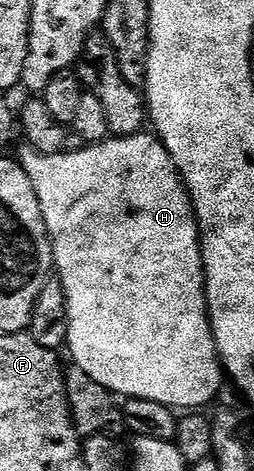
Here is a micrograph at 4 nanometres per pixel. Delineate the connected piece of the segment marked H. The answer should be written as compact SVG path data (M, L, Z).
M153 133L110 137L104 143L69 149L59 155L41 155L28 145L22 148L19 162L39 197L43 221L53 243L55 275L65 290L65 337L67 351L73 354L72 362L79 369L83 369L92 381L97 381L114 396L123 395L126 400L146 399L159 402L170 409L205 409L221 391L223 368L221 356L218 355L213 340L213 326L209 324L209 308L205 305L205 266L201 260L201 229L197 222L197 214L193 211L193 201L185 190L185 183L171 153L167 153L160 138Z

